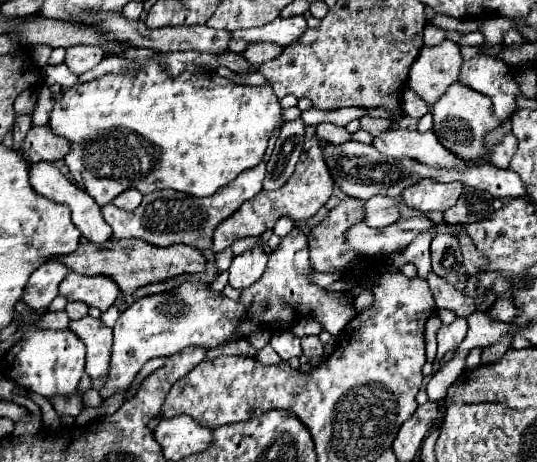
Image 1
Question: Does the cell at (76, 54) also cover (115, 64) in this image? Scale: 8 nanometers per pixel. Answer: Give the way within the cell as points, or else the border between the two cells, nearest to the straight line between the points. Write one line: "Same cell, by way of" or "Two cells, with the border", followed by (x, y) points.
Two cells, with the border (78, 75), (92, 70), (106, 57)

